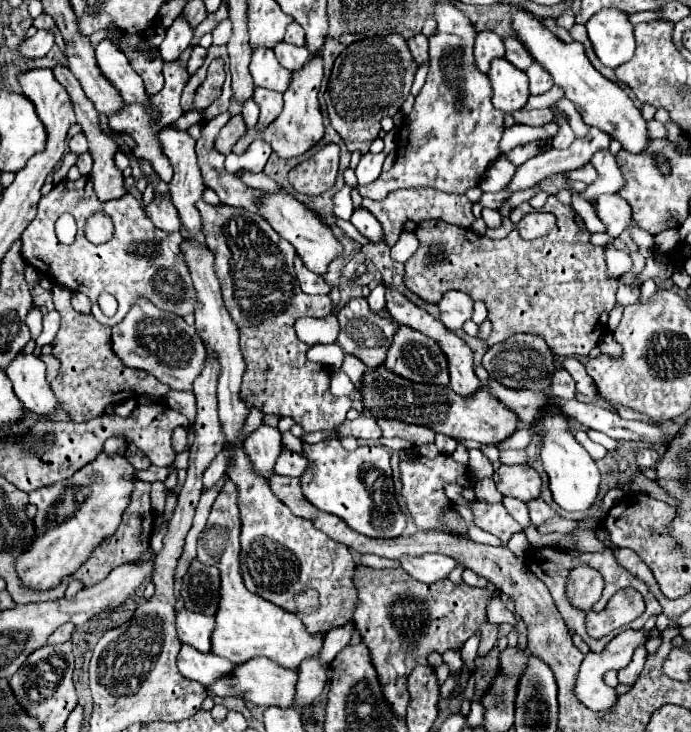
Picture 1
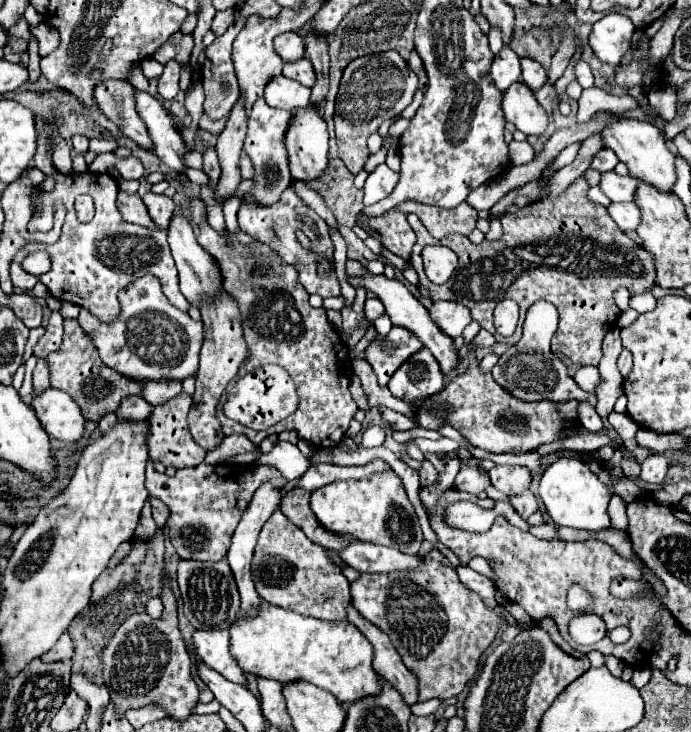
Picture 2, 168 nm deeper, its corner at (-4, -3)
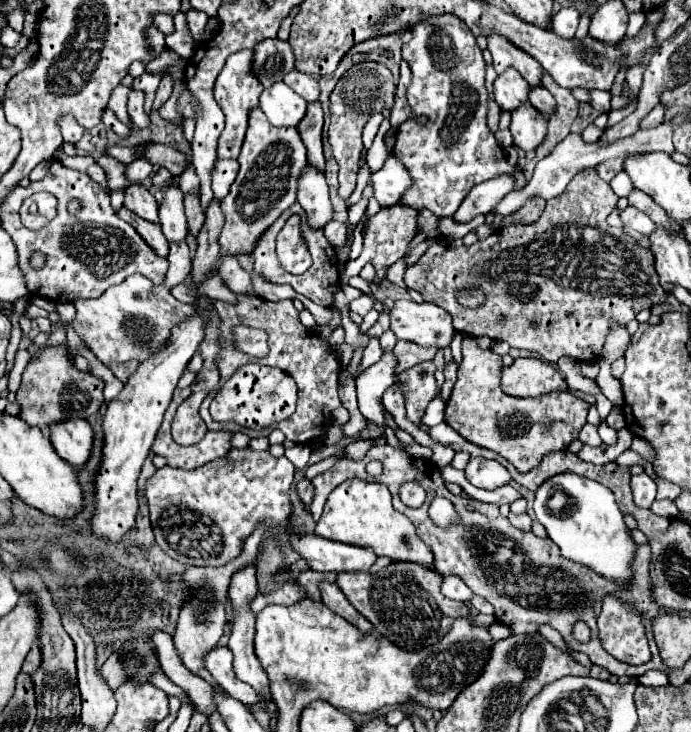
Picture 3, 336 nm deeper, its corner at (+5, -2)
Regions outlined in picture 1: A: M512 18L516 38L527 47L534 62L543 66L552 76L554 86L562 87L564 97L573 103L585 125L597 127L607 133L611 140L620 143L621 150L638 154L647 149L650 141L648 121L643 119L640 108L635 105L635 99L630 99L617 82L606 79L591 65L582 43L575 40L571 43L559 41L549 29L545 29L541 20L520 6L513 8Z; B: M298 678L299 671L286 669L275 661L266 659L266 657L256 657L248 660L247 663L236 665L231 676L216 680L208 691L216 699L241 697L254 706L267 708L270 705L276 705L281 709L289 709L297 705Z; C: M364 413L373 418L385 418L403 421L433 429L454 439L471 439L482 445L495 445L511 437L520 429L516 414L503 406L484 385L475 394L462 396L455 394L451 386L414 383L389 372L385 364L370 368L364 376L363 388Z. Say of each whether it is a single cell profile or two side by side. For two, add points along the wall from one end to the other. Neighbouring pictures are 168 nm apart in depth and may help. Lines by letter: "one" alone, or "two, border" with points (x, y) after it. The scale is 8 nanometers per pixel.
A: one
B: one
C: one

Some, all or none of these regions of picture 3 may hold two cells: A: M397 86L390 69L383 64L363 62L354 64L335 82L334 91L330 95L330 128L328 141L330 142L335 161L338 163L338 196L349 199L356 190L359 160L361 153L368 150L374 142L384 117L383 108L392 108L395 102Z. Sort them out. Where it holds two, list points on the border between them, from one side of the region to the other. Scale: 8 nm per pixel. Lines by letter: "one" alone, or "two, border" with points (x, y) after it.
A: two, border (380, 112), (375, 112), (363, 126), (361, 138), (365, 149)

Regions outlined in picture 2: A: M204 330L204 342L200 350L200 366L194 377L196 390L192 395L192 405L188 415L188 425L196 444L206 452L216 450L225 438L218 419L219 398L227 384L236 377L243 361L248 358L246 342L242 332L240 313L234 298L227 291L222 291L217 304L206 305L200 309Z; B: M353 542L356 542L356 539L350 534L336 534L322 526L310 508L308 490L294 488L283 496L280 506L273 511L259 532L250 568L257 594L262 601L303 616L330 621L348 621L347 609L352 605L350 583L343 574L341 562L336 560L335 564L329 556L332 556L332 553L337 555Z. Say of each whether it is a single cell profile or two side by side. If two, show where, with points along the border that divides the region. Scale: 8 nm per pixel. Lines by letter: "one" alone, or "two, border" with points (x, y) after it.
A: one
B: two, border (277, 509), (280, 509), (310, 539), (332, 552)

